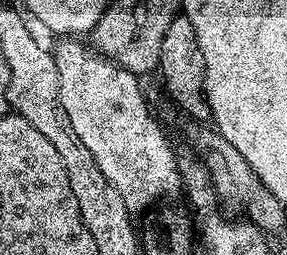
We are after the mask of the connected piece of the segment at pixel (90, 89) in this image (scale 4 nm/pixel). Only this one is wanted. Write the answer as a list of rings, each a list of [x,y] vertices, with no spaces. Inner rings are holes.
[[[61,39],[57,49],[52,50],[53,58],[59,71],[59,99],[63,111],[67,111],[67,119],[71,119],[71,127],[75,127],[75,135],[83,139],[87,151],[95,155],[95,163],[99,163],[99,171],[107,175],[111,187],[119,191],[119,199],[129,209],[130,214],[138,215],[148,205],[156,206],[164,202],[173,192],[181,189],[181,174],[177,171],[178,156],[165,139],[160,125],[153,118],[149,105],[145,102],[145,93],[141,90],[138,74],[119,67],[94,51],[81,39]]]

